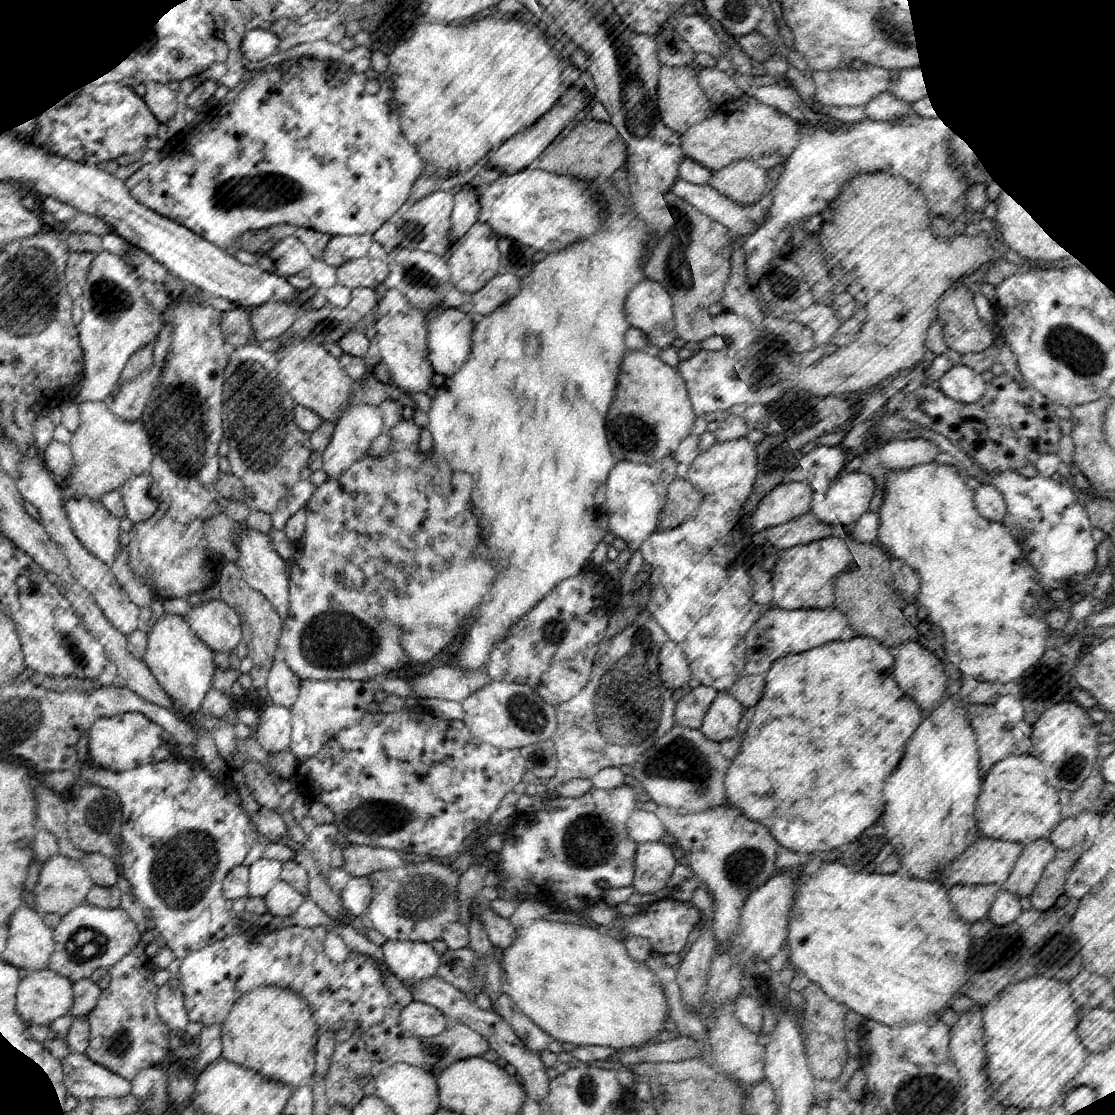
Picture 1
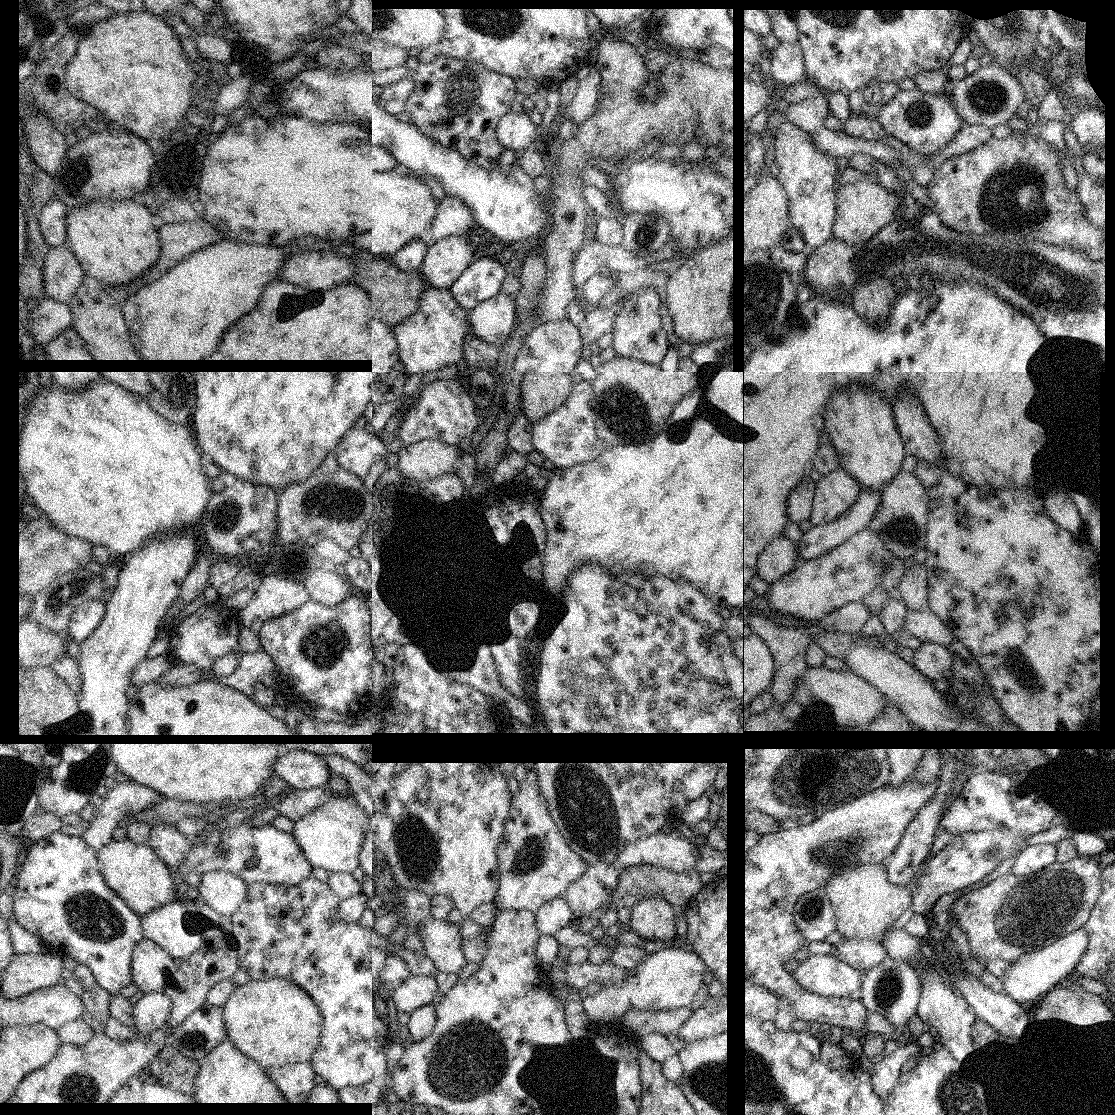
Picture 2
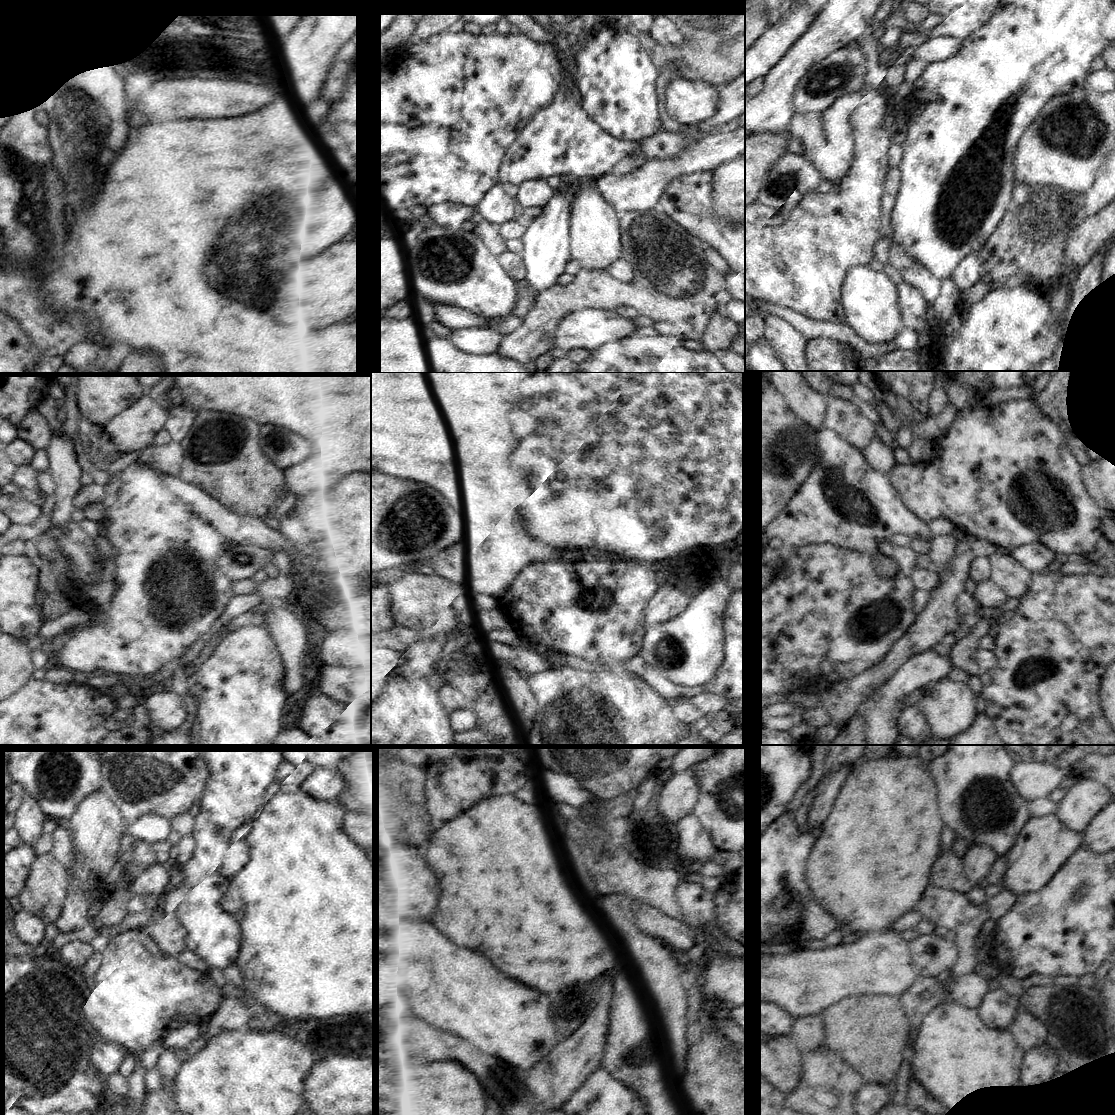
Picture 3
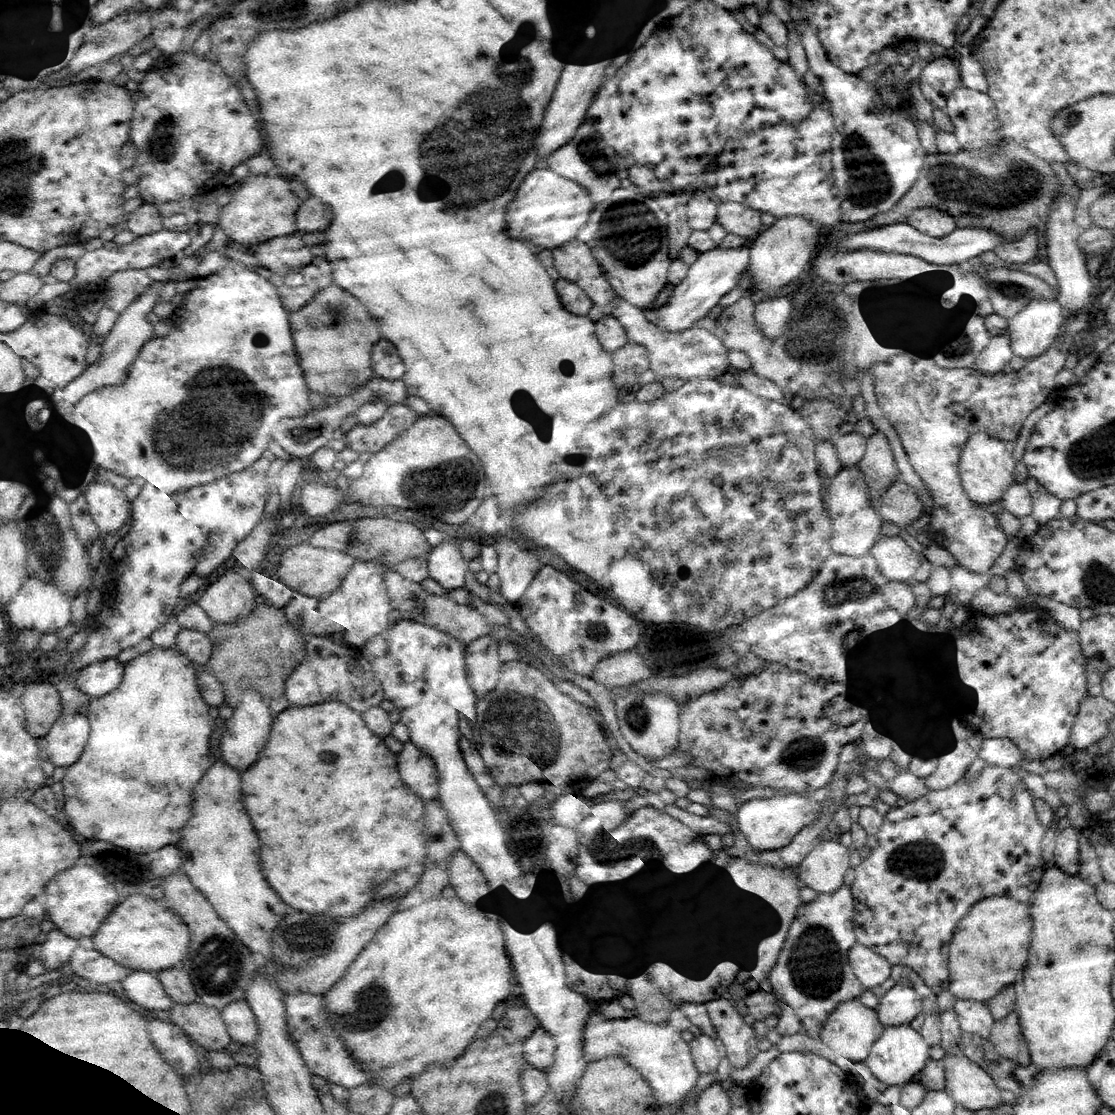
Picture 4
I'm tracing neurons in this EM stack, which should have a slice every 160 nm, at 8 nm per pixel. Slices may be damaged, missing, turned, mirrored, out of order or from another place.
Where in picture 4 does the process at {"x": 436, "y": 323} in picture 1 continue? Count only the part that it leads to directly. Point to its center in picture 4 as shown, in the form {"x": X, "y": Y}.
{"x": 610, "y": 334}

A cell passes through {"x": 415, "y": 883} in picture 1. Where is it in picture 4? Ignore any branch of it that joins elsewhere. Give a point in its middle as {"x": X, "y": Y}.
{"x": 823, "y": 870}

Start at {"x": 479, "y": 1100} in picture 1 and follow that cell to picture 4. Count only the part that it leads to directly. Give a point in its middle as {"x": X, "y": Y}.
{"x": 850, "y": 1033}

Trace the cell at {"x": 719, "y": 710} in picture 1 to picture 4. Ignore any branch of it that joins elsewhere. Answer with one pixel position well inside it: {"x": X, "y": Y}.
{"x": 417, "y": 770}

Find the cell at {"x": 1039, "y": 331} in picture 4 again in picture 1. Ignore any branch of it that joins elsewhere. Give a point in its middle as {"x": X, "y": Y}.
{"x": 96, "y": 530}

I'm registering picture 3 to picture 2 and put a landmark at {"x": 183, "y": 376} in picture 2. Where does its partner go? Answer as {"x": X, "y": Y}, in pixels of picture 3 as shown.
{"x": 565, "y": 1001}

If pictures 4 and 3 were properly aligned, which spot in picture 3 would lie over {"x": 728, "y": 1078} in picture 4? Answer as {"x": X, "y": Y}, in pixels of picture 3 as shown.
{"x": 967, "y": 958}

